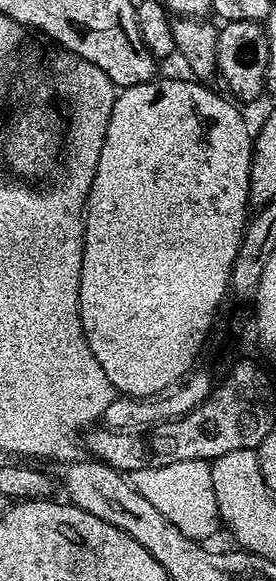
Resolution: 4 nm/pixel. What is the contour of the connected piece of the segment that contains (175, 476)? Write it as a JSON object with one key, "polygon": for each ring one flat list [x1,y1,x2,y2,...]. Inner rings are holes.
{"polygon":[[182,460,169,466,133,471,128,479,136,486,137,492,156,506,161,514,165,514,182,533,191,540,205,542,221,528,211,467,205,460]]}

